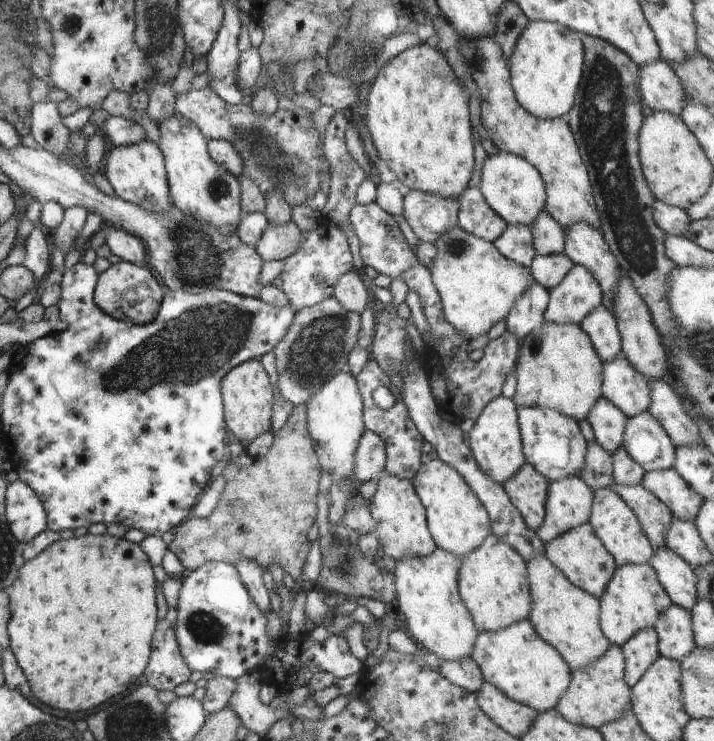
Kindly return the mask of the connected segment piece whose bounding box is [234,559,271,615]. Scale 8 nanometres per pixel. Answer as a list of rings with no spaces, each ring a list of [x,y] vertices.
[[[236,560],[234,568],[238,570],[238,574],[246,586],[246,590],[250,593],[252,600],[262,610],[262,614],[270,614],[270,592],[264,585],[262,576],[264,568],[260,564],[256,564],[254,560]]]

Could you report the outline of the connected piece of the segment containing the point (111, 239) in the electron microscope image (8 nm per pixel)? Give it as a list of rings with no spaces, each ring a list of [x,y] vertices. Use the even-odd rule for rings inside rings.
[[[124,229],[107,230],[105,243],[118,258],[139,267],[148,266],[147,254],[143,241]]]

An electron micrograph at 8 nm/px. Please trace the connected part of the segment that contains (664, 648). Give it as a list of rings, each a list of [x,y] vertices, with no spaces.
[[[674,603],[660,612],[653,629],[658,636],[658,650],[663,657],[682,662],[696,648],[689,610]]]

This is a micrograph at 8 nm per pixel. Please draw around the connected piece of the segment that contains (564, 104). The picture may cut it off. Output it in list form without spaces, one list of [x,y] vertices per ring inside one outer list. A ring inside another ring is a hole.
[[[528,21],[510,56],[508,66],[516,100],[530,114],[542,120],[552,120],[558,117],[565,118],[570,112],[578,98],[583,74],[582,36],[583,34],[557,22]]]

